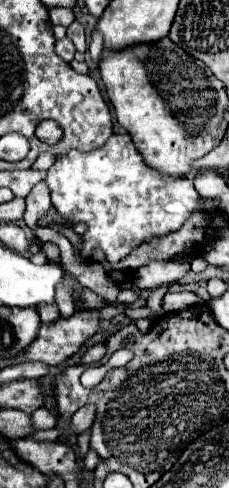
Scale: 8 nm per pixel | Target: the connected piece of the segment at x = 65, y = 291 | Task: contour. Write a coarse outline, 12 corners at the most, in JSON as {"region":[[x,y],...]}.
{"region":[[64,278],[56,288],[60,316],[72,316],[74,282]]}

